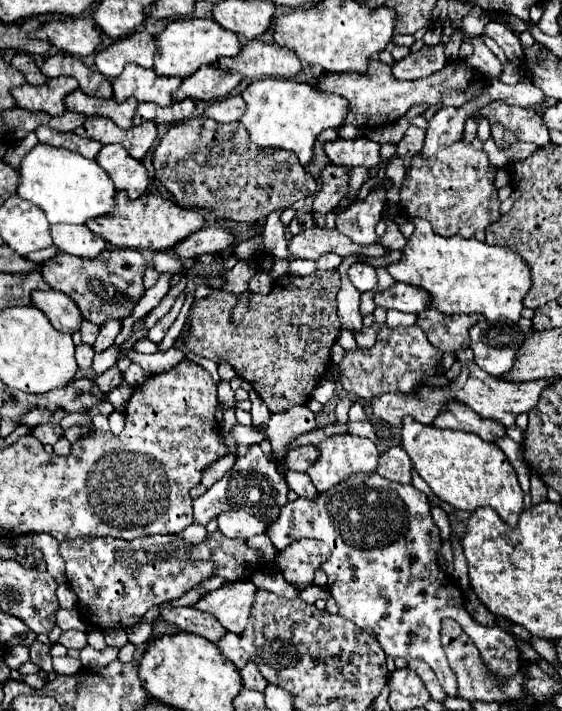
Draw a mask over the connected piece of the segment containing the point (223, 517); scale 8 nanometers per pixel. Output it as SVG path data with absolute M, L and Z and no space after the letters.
M230 510L230 512L222 512L218 516L218 528L228 538L248 540L252 536L266 532L266 522L254 518L248 512L242 512L242 510Z

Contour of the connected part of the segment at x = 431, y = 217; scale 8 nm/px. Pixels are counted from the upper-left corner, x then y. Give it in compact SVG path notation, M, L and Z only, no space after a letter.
M460 140L460 142L452 144L450 148L444 148L444 152L438 152L432 160L424 160L420 154L414 156L412 170L400 188L400 202L406 208L408 216L428 220L436 234L440 234L440 236L460 234L464 238L472 238L478 230L486 230L488 224L492 224L500 218L500 202L498 202L496 188L492 184L494 174L496 174L496 168L490 166L488 156Z

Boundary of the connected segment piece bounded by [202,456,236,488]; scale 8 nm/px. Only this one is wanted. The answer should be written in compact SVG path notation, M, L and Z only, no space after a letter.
M224 456L220 460L216 460L214 464L210 464L206 470L204 470L204 476L202 476L202 486L210 488L214 482L218 482L232 466L234 466L234 460L232 456Z

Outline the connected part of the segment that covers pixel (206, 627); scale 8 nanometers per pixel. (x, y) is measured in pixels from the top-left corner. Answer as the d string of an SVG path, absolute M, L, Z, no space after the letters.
M194 606L162 608L160 618L168 620L170 624L176 624L182 632L192 632L192 634L204 636L210 642L216 642L216 640L220 640L220 636L226 634L226 628L216 622L216 616L202 612Z

